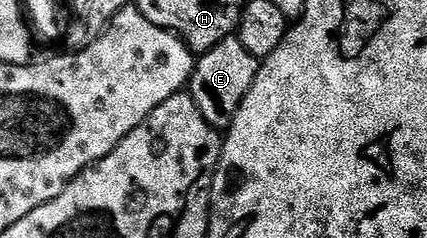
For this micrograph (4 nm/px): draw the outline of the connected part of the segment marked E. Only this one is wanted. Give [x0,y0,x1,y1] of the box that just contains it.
[189,36,260,131]

